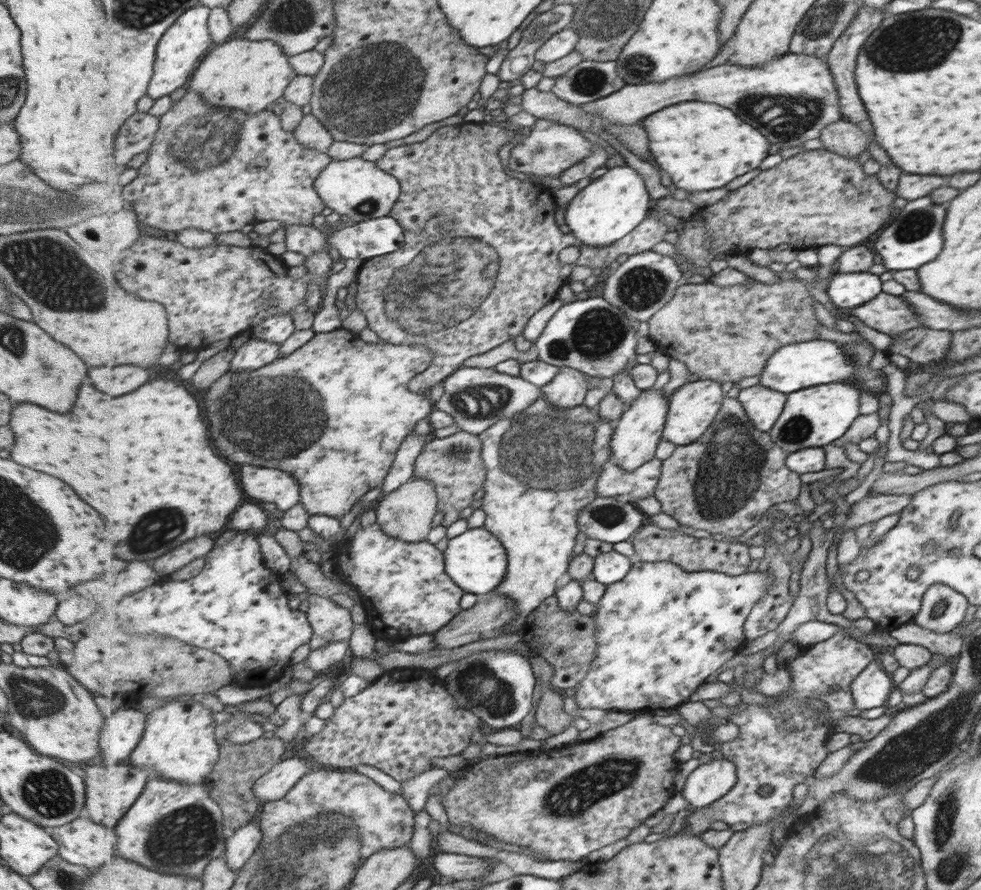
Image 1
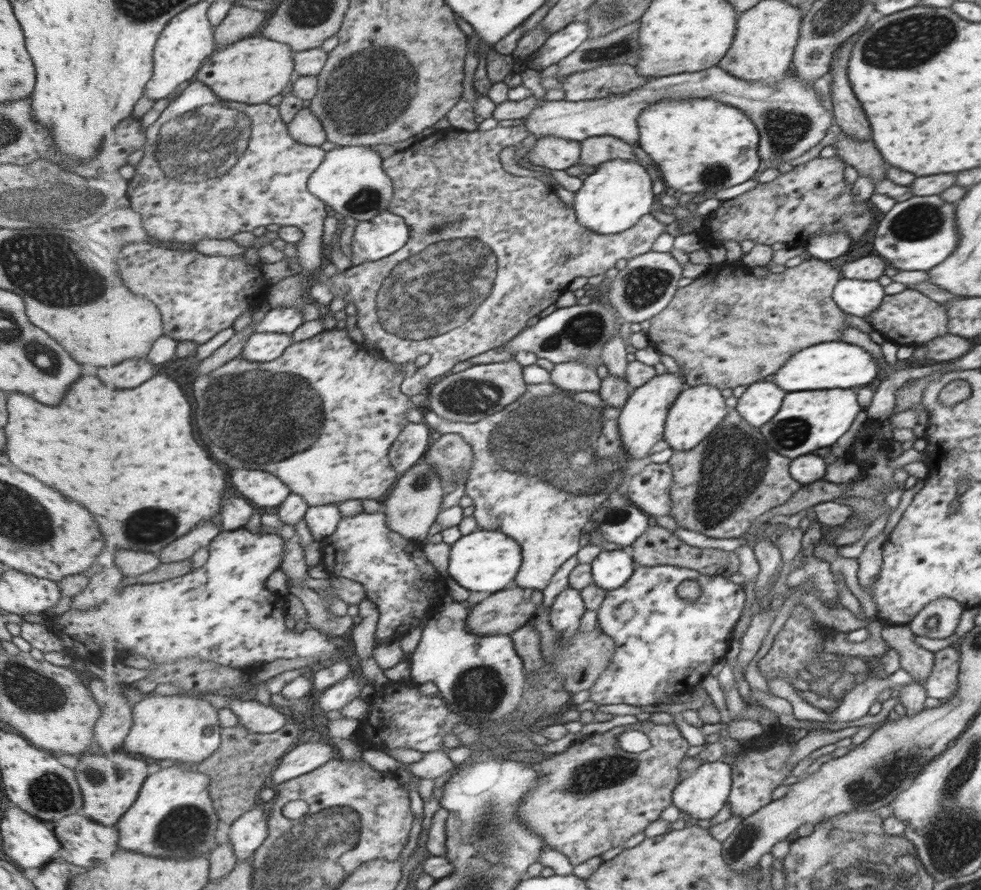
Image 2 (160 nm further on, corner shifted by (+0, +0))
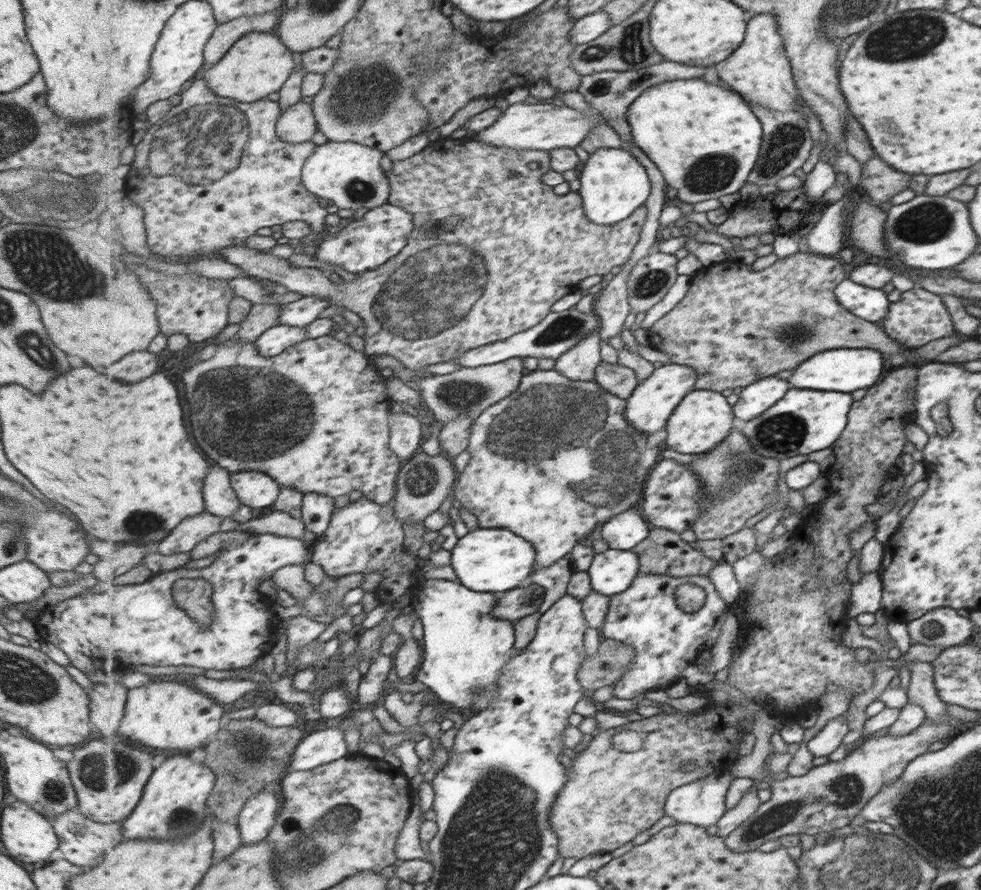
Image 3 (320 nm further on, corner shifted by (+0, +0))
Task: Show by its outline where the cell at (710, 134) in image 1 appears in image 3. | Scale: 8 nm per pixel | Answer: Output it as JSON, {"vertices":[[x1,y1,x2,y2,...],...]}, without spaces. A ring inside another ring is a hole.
{"vertices":[[701,77,670,80,645,89,631,104,627,119,633,141,661,169,668,186,677,190,677,202,695,204,739,192,760,159,764,138,760,117,737,91]]}

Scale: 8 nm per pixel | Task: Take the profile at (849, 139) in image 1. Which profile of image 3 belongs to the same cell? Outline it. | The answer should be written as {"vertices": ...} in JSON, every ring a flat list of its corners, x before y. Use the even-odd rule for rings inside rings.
{"vertices":[[869,158,861,164,858,189,866,192,875,202,887,202,909,186,911,176,895,172,879,158]]}

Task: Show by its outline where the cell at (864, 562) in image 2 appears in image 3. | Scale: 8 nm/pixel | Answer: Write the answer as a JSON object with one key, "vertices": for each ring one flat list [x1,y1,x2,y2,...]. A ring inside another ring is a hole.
{"vertices":[[879,569,863,573,859,582,850,589,847,614,850,618,861,614,861,612,874,614,880,608,881,592,882,583,880,582]]}

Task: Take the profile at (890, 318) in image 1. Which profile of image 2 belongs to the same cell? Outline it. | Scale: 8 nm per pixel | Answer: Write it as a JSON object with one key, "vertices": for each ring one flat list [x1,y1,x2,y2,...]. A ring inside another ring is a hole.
{"vertices":[[906,288,894,295,884,295,876,311,865,318,885,341,897,346,918,346,949,333,949,316,942,305,915,289]]}

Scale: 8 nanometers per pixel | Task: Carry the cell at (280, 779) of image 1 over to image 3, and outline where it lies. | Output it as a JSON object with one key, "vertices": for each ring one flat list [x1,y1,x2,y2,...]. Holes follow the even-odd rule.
{"vertices":[[337,723,321,731,309,730,305,740,297,747,297,752,294,752,289,772,313,770,349,756,349,747,343,733,345,731]]}

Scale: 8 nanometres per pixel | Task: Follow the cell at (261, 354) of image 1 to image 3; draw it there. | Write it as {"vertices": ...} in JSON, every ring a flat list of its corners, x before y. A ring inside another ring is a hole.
{"vertices":[[277,325,270,328,256,340,255,344,261,356,272,357,280,355,300,342,308,339,308,327]]}

